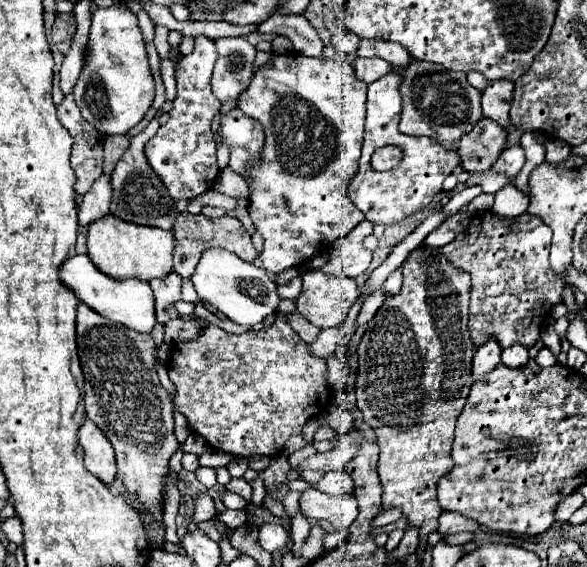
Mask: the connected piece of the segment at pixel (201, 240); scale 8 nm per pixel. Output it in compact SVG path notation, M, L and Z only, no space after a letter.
M182 211L182 213L178 213L178 217L174 221L172 233L176 237L174 269L182 277L190 277L192 275L202 251L208 249L208 247L222 247L226 251L236 253L244 261L254 261L254 257L256 257L256 249L252 245L250 233L246 231L246 227L236 217L230 217L230 215L224 215L224 217L218 217L218 219L210 219L206 215L192 215L188 211Z

